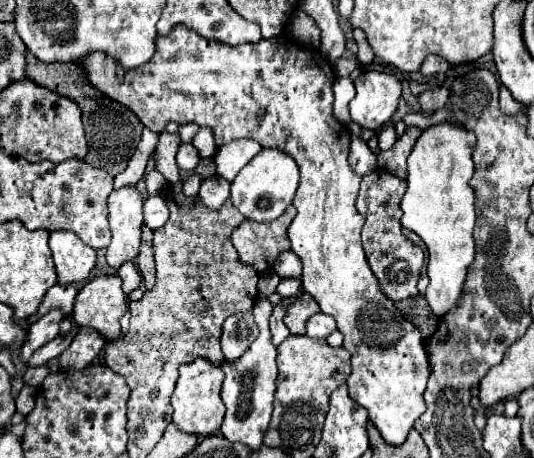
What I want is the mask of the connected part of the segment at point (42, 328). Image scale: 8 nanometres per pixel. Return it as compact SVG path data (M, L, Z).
M51 309L49 313L45 313L39 321L35 321L29 327L29 339L21 349L21 359L23 363L27 363L27 359L33 355L35 349L39 349L43 343L51 341L57 337L59 333L59 321L65 319L65 313L61 309Z

